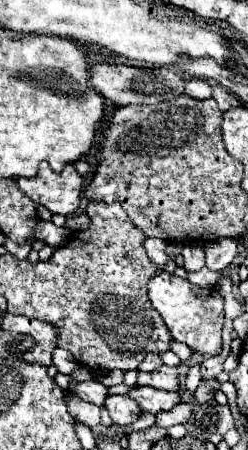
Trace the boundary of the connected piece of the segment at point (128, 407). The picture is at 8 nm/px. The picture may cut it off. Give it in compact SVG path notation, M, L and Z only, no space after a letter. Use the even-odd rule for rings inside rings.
M109 395L105 399L105 409L109 411L113 423L119 427L133 423L141 415L139 405L129 395Z

